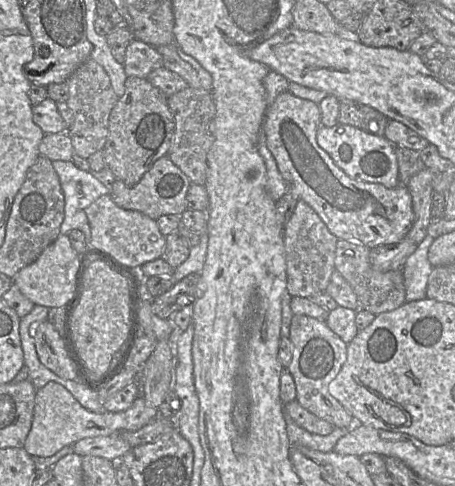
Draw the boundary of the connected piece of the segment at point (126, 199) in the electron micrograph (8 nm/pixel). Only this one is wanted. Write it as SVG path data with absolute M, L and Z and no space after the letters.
M165 155L156 160L134 186L127 186L121 180L115 179L110 197L120 208L141 212L153 220L169 214L181 216L187 209L186 193L190 184L189 178Z

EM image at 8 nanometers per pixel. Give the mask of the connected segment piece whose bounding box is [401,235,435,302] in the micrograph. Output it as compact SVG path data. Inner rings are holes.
M427 235L401 268L406 290L406 302L427 298L428 279L434 268L428 260L428 252L434 239Z

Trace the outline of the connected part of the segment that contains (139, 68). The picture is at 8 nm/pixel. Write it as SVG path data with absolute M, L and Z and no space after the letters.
M135 38L127 46L124 61L127 77L147 79L152 71L160 67L163 67L163 60L155 47Z

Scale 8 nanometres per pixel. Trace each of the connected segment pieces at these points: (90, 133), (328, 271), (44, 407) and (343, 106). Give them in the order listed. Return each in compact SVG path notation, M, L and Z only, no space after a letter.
M91 58L82 63L67 79L69 98L68 108L74 115L73 124L66 133L71 139L74 153L87 159L99 150L103 150L109 131L109 117L118 96L113 90L105 69Z
M298 200L295 209L284 225L283 242L286 261L286 291L291 297L299 296L310 298L324 293L331 276L335 271L335 251L338 238L333 235L318 216L318 214L303 200Z
M49 382L36 393L31 430L24 448L32 457L51 457L63 447L91 437L120 433L114 429L113 413L94 413L84 408L61 384Z
M340 100L339 123L354 126L377 136L384 136L390 119L376 109L351 100Z

